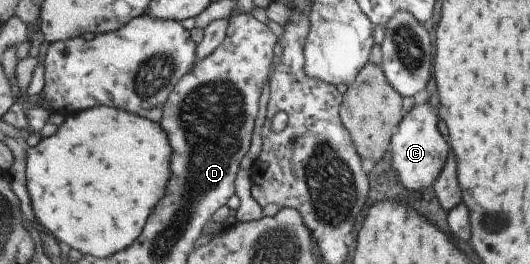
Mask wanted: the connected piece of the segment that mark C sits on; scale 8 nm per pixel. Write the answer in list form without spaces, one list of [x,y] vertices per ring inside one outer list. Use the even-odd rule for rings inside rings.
[[[428,100],[413,105],[400,119],[395,133],[390,137],[388,150],[391,154],[392,168],[398,182],[408,190],[420,190],[430,186],[442,170],[448,156],[448,143],[436,127],[439,119]]]

